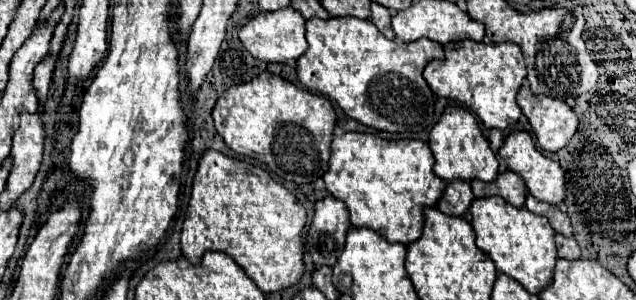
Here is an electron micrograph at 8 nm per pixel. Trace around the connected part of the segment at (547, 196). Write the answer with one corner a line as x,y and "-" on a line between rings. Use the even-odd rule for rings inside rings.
513,132
505,138
501,150
499,150
499,158
509,166
509,170
513,170
515,174
519,174
525,184
527,184
527,190
531,192
531,196
535,196
537,200
541,202
549,202
549,204
561,204
567,196
567,188
565,188
565,172
563,168
555,162
555,160
549,160
545,158
529,132

